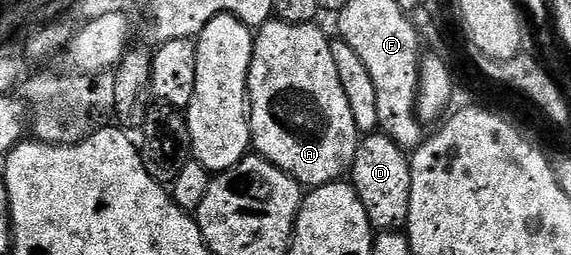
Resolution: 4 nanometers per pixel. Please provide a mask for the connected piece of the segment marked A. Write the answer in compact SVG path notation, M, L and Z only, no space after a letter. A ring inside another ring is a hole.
M272 20L258 27L253 60L247 77L247 92L251 145L260 158L269 160L274 166L293 176L304 188L338 182L350 171L361 135L357 124L353 124L353 111L349 108L345 88L341 88L341 76L337 76L331 38L323 35L319 24L289 24Z

